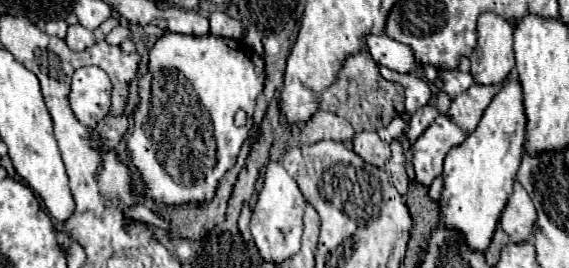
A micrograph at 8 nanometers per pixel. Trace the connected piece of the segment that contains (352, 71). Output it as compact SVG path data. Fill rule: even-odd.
M362 51L358 55L346 57L334 83L320 93L320 109L348 119L350 125L354 125L356 133L378 131L380 127L386 127L394 117L400 117L404 113L404 91L398 83L384 81L378 73L376 61L370 57L368 51ZM350 77L354 77L354 93L350 91L350 97L348 97Z

